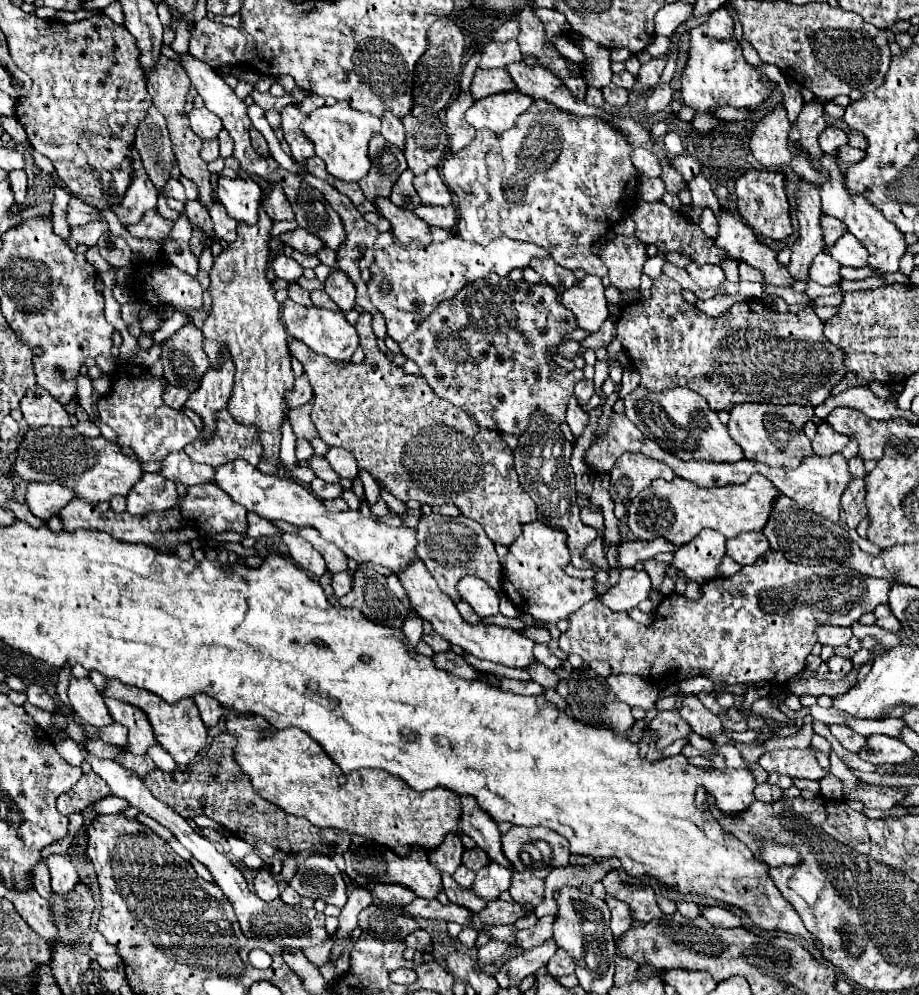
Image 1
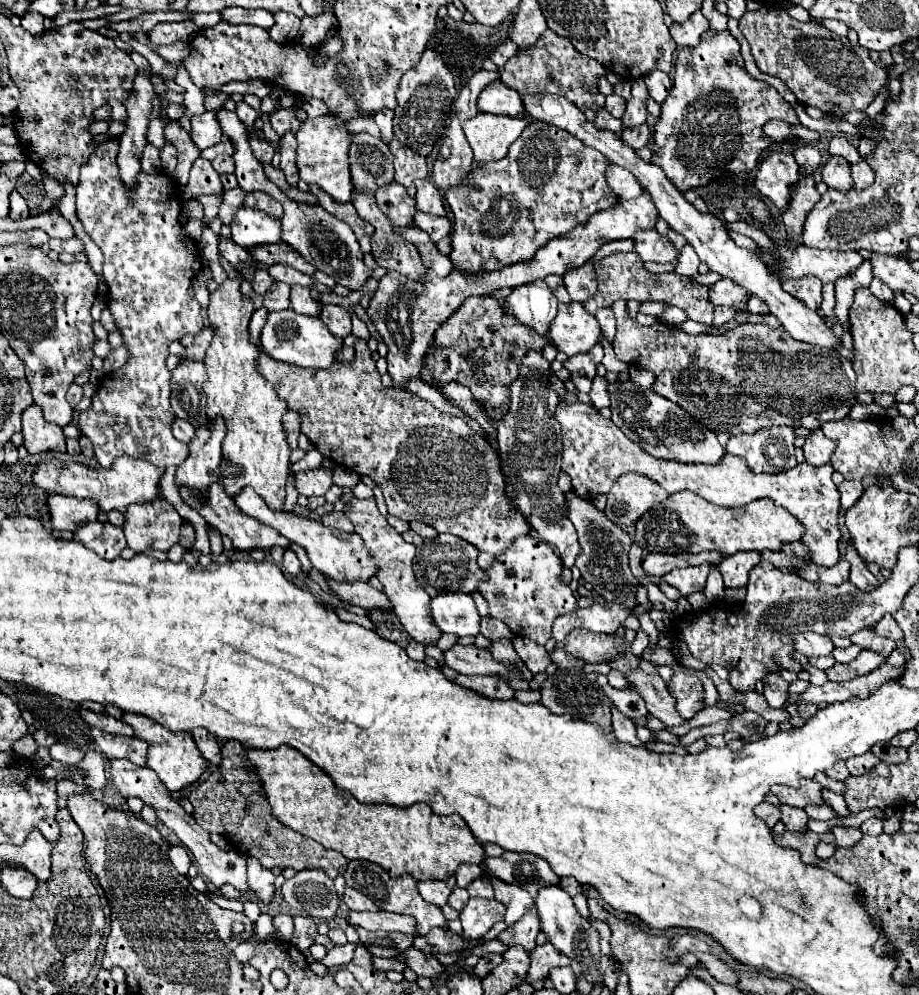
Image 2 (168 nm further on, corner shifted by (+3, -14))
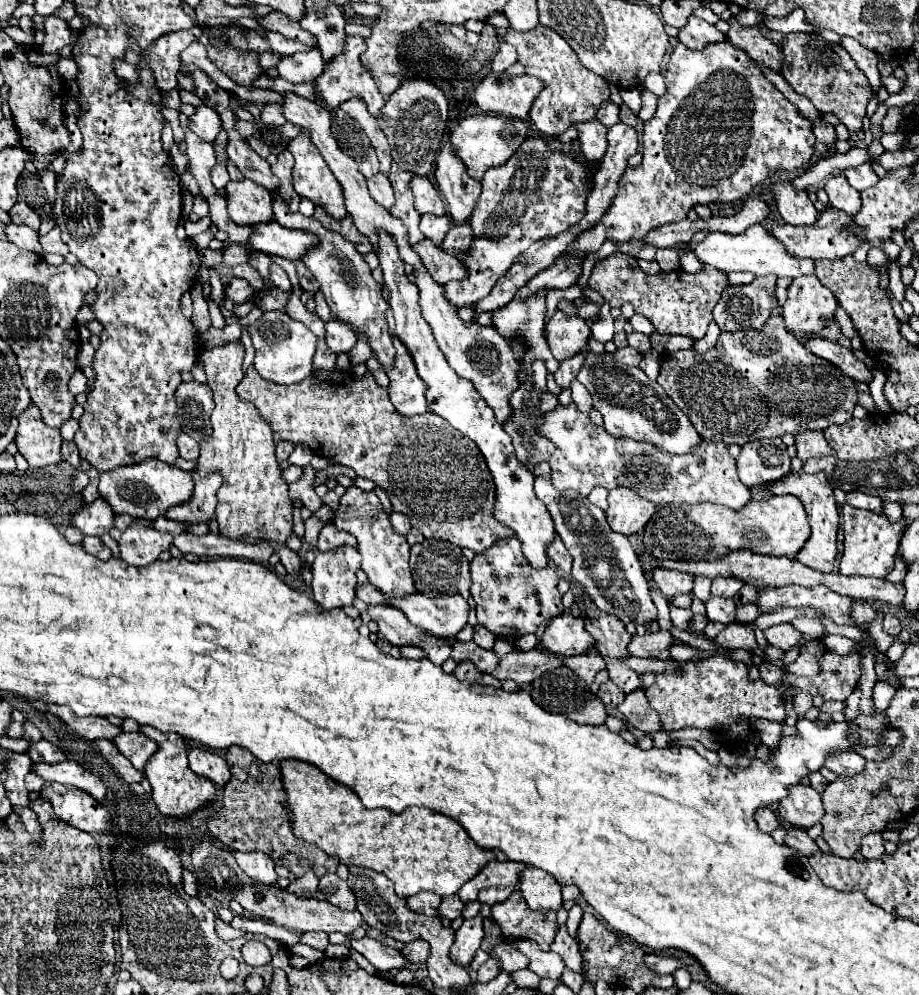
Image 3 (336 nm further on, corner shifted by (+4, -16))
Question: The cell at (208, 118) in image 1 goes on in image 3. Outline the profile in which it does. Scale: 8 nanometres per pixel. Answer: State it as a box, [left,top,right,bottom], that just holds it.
[189,106,221,144]

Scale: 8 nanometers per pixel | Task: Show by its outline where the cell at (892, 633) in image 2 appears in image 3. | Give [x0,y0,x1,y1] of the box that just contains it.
[883,612,901,638]

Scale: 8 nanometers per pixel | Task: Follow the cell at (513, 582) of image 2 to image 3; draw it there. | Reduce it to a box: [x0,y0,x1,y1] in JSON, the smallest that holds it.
[469,536,563,638]

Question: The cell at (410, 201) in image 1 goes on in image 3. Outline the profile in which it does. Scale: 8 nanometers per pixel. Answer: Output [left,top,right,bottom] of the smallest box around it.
[367,174,393,210]

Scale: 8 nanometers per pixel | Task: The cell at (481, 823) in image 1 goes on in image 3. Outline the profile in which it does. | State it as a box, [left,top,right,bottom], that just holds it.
[491,890,559,952]

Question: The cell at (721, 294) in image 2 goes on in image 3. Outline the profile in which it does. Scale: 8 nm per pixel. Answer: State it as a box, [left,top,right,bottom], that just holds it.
[713,278,777,332]

